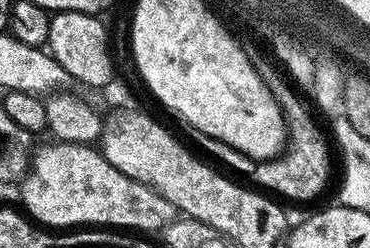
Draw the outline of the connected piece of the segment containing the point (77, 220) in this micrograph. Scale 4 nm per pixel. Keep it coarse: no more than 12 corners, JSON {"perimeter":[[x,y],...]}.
{"perimeter":[[56,141],[23,178],[47,228],[162,231],[175,205],[94,145]]}

